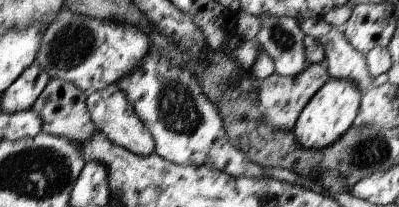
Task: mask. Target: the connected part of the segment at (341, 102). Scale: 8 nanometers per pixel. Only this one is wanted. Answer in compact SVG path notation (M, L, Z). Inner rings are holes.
M331 78L301 111L292 130L298 143L304 149L319 150L337 142L352 127L358 116L361 99L360 90L352 82Z

